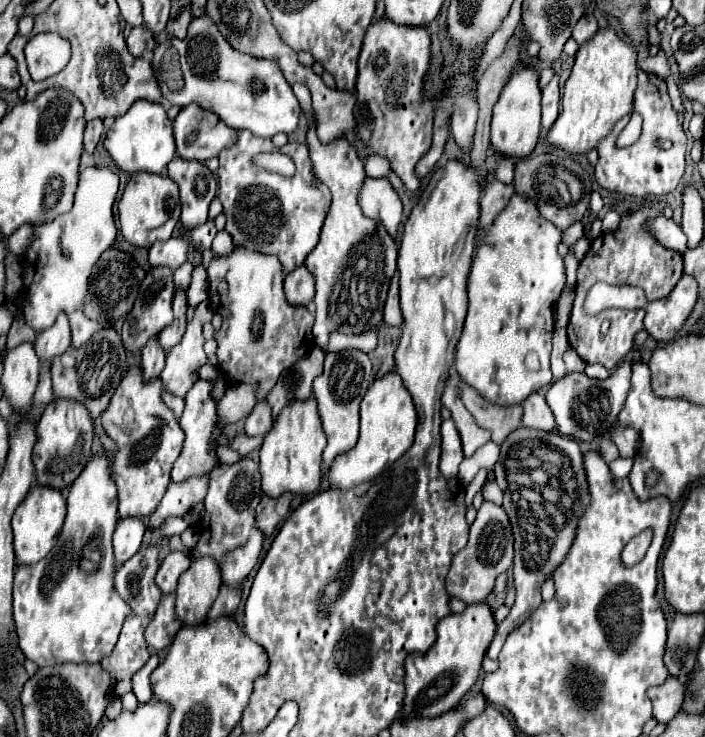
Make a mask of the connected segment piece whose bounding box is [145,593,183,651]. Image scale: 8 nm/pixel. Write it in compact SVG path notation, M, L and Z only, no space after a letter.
M165 595L155 611L153 621L145 629L145 639L147 645L155 651L163 651L165 647L171 645L175 633L181 629L183 623L179 623L175 615L175 595Z

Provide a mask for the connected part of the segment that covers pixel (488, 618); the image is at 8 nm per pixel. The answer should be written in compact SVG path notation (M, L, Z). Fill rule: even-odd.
M487 603L467 605L461 615L447 615L439 621L439 635L427 653L409 655L405 661L405 705L407 717L439 717L469 693L479 677L481 661L495 637L495 617Z

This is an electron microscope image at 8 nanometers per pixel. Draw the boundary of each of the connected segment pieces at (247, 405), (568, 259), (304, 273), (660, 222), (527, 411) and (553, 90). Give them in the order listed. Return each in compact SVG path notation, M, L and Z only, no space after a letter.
M237 383L231 385L225 395L219 399L219 423L227 425L239 421L249 415L253 405L257 403L257 385Z
M571 245L569 247L566 257L564 258L564 267L565 267L565 276L566 276L565 286L570 286L572 288L575 287L579 264L580 262L575 258L573 254L573 245Z
M297 267L285 277L285 295L293 305L307 305L315 295L315 279L307 267Z
M661 215L653 223L649 223L647 227L659 239L659 243L663 243L665 247L669 247L673 251L679 251L681 255L687 251L687 237L683 235L681 227L673 223L673 219L665 219Z
M541 393L531 395L523 403L523 427L529 429L539 429L539 431L553 431L555 429L555 419L545 403L545 397Z
M555 75L541 93L543 93L541 125L545 129L549 129L555 123L557 115L559 115L559 75Z

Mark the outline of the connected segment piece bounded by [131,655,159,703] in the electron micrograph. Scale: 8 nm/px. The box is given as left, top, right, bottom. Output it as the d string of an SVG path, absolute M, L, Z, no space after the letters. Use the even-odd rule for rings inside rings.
M153 655L153 657L149 657L149 661L133 675L131 685L133 685L133 693L135 693L135 697L137 697L139 703L147 703L147 701L151 701L151 697L153 697L153 691L151 691L151 685L149 685L149 675L155 671L157 665L159 665L159 657Z

